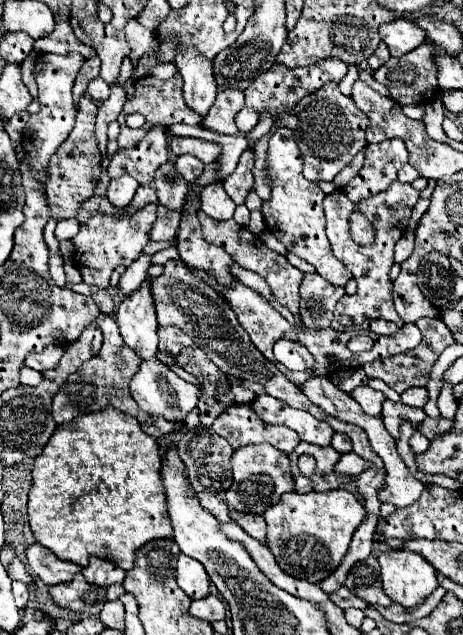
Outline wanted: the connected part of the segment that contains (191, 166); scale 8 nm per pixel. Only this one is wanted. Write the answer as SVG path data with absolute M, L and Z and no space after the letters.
M184 154L184 156L176 158L176 170L186 178L186 182L192 184L200 176L200 172L204 170L204 164L200 160L196 160L196 156Z

